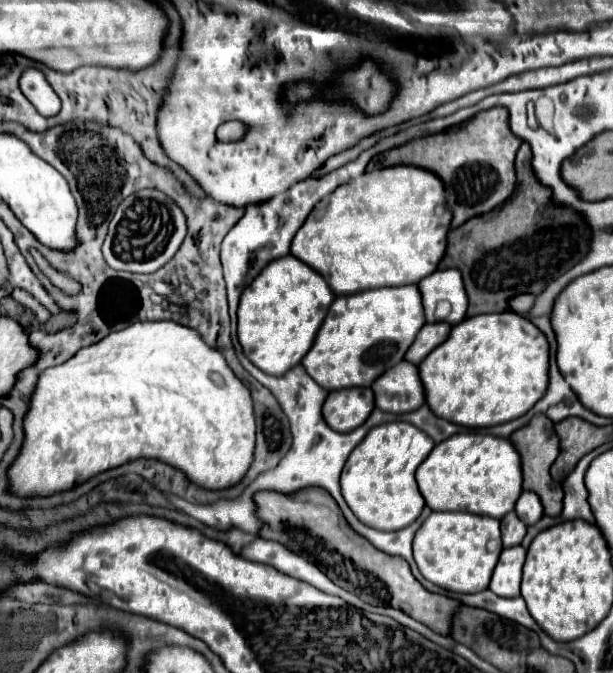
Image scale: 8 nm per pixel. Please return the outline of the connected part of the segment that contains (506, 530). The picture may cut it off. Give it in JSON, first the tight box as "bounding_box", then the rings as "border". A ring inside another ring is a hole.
{"bounding_box":[500,511,526,547],"border":[[[510,511],[508,515],[504,515],[500,519],[500,527],[502,527],[502,543],[504,543],[504,547],[520,545],[520,541],[526,535],[526,525],[516,517],[514,511]]]}

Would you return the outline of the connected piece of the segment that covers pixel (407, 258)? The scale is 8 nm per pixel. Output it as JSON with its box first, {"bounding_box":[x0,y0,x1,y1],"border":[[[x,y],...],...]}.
{"bounding_box":[290,169,452,295],"border":[[[376,169],[340,185],[328,199],[314,207],[292,239],[290,253],[320,273],[336,295],[350,295],[376,287],[410,285],[436,271],[446,251],[446,233],[452,213],[444,203],[444,185],[424,169]]]}

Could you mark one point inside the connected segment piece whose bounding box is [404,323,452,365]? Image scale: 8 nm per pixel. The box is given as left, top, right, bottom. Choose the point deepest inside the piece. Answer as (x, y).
(430, 336)

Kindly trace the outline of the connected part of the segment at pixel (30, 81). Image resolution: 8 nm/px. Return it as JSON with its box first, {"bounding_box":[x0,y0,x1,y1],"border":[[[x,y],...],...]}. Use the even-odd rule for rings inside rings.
{"bounding_box":[20,69,60,115],"border":[[[26,69],[20,77],[20,91],[40,111],[40,115],[56,115],[60,111],[60,99],[54,95],[40,69]]]}

